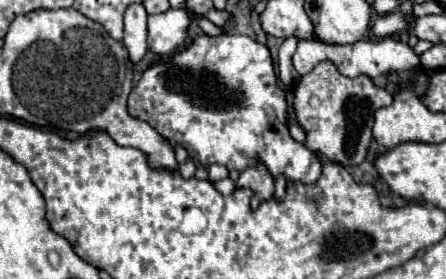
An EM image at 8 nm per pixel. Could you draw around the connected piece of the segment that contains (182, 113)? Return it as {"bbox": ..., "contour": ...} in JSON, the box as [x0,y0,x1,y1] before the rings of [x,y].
{"bbox":[128,36,322,182],"contour":[[[196,36],[194,42],[186,48],[174,52],[172,58],[150,66],[136,88],[128,98],[128,110],[136,118],[150,122],[164,138],[170,140],[172,146],[182,144],[192,160],[202,162],[202,166],[222,164],[228,170],[244,170],[254,162],[254,158],[262,158],[272,176],[284,174],[286,178],[300,182],[316,182],[322,172],[320,158],[308,150],[304,144],[296,142],[288,128],[288,102],[286,90],[282,90],[276,82],[274,66],[270,52],[264,44],[248,38],[248,36]]]}

